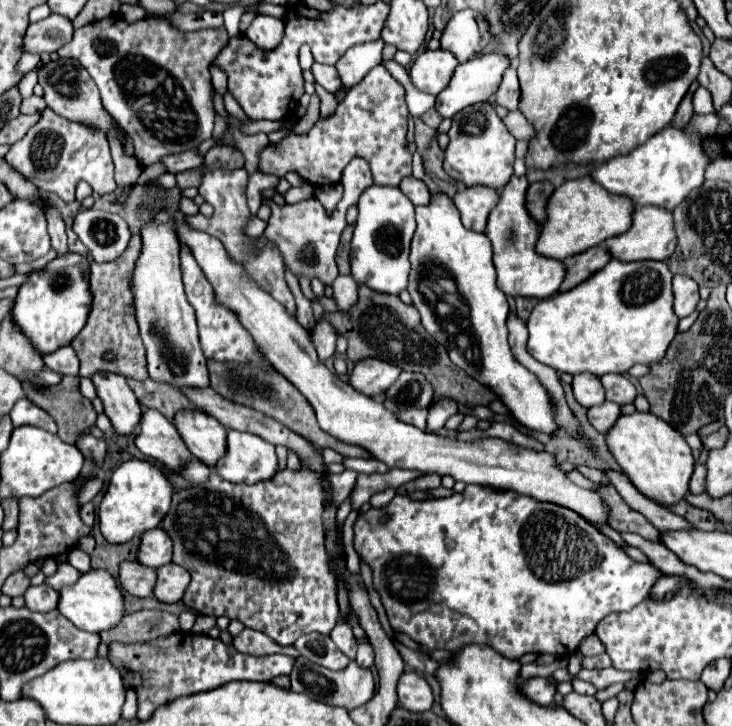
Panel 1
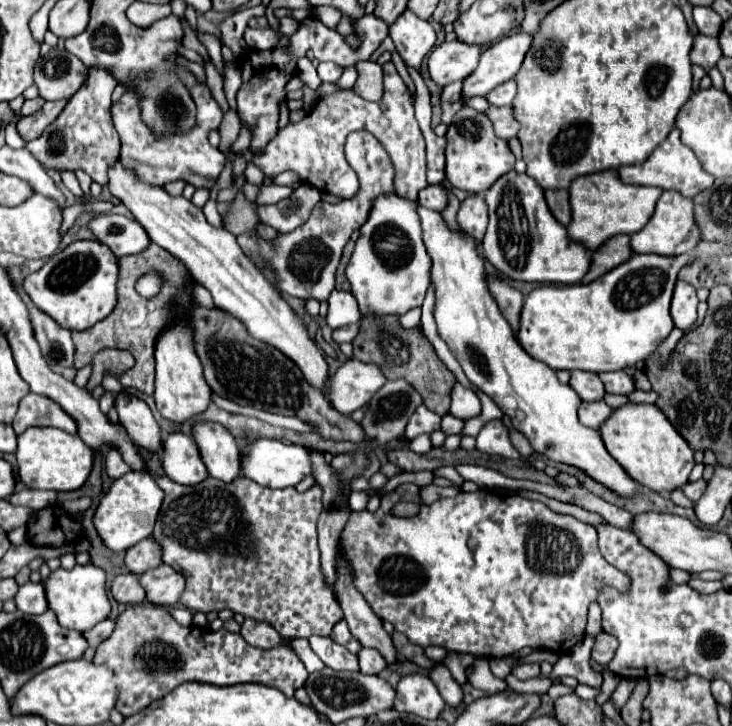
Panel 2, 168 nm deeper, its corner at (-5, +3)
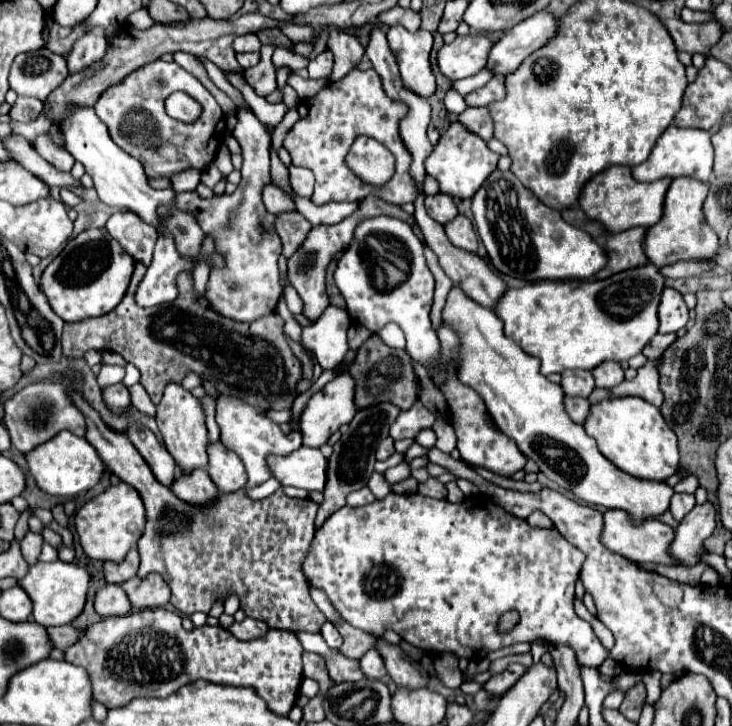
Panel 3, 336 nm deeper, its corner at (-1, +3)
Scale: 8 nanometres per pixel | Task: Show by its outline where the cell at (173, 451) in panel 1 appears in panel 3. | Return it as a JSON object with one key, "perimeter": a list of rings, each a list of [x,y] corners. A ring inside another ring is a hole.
{"perimeter":[[[195,469],[191,473],[179,473],[171,485],[171,491],[179,499],[183,499],[191,505],[207,505],[217,495],[217,487],[209,479],[205,469]]]}

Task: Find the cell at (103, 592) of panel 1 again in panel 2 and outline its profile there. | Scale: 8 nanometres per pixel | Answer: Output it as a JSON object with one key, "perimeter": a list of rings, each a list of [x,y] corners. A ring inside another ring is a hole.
{"perimeter":[[[91,563],[75,565],[69,571],[59,567],[57,571],[51,571],[51,575],[45,579],[43,587],[45,587],[45,597],[49,603],[49,609],[57,615],[59,625],[65,629],[75,629],[75,631],[91,629],[99,621],[103,621],[111,611],[111,605],[109,605],[109,599],[105,593],[105,571]]]}

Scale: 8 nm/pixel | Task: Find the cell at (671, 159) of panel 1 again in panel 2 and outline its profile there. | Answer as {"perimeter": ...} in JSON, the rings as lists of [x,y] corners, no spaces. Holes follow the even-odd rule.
{"perimeter":[[[673,129],[667,139],[649,155],[649,159],[645,159],[643,163],[635,163],[635,165],[625,165],[619,169],[621,181],[623,183],[631,183],[631,185],[651,185],[651,187],[661,187],[665,191],[675,189],[679,193],[683,193],[683,197],[695,197],[697,193],[701,193],[703,189],[711,187],[713,177],[711,173],[707,173],[701,165],[701,161],[697,159],[697,155],[693,153],[691,147],[687,147],[681,139],[679,139],[679,129]]]}

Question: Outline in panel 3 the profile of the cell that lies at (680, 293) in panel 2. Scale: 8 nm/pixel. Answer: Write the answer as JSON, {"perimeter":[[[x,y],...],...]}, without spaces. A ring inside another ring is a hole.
{"perimeter":[[[665,289],[659,303],[659,333],[677,333],[689,321],[689,309],[677,289]]]}

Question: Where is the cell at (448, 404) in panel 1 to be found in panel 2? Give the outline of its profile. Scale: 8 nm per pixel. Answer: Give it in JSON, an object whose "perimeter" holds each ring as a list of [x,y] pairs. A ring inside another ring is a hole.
{"perimeter":[[[419,435],[415,439],[409,441],[409,451],[413,453],[427,453],[431,449],[431,441],[429,441],[429,435]]]}

